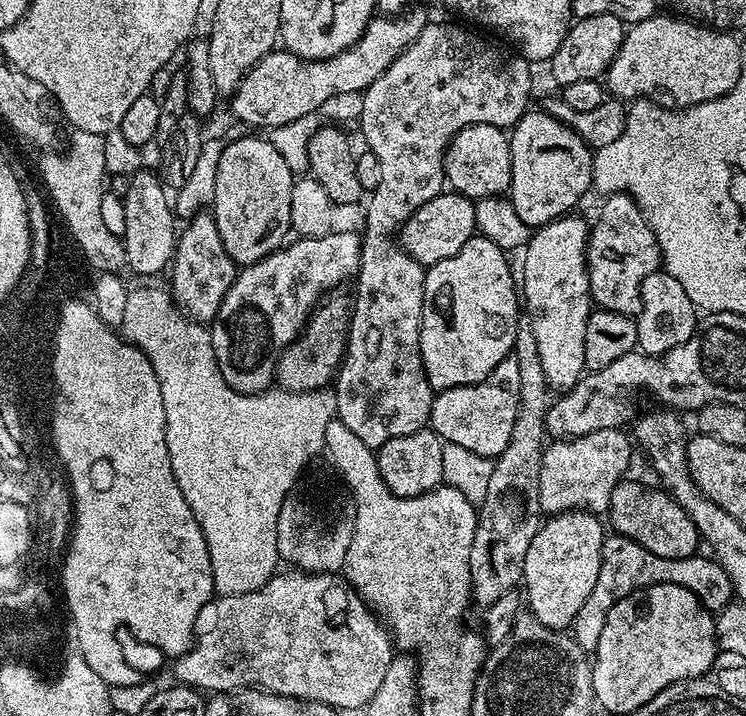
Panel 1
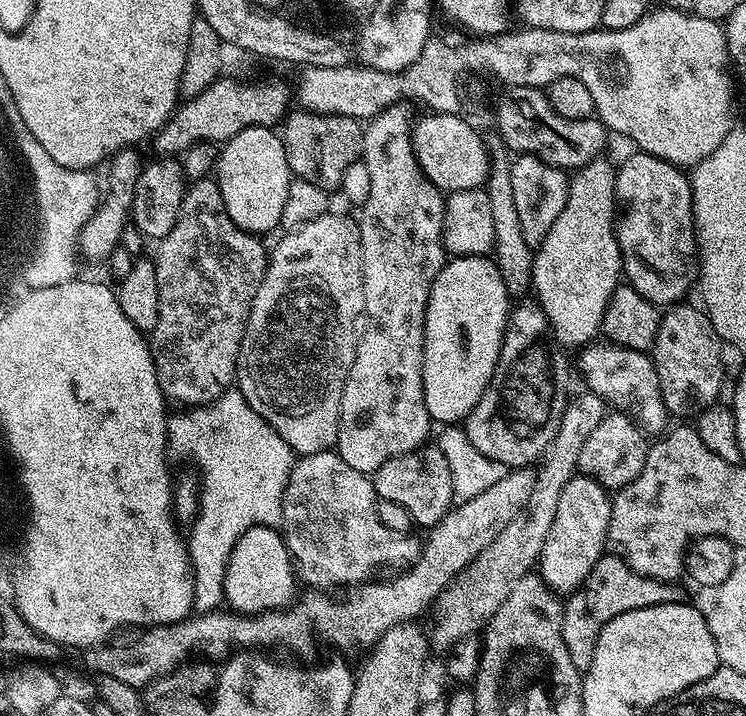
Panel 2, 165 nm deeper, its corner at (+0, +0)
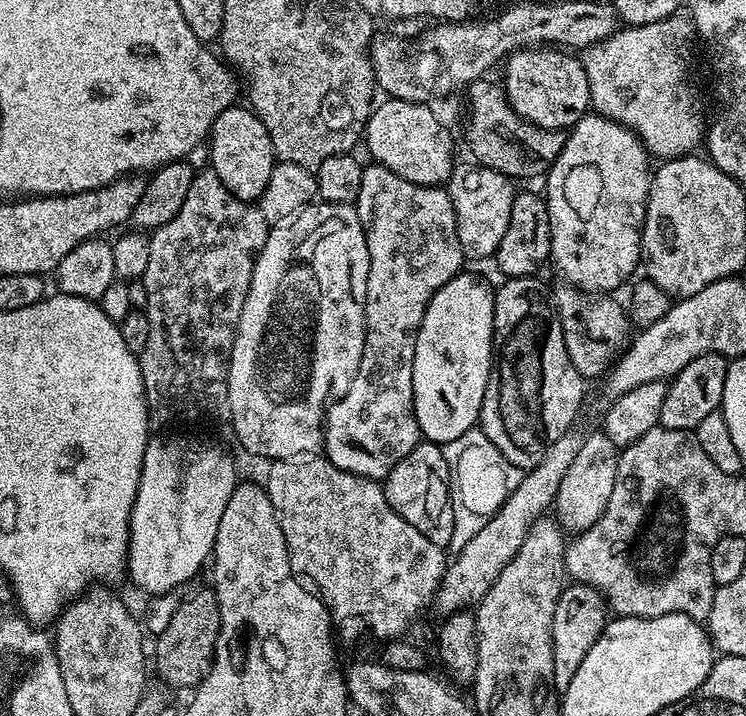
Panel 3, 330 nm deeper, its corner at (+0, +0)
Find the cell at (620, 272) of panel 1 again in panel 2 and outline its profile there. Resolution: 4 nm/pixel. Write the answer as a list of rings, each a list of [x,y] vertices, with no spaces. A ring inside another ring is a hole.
[[[632,150],[632,153],[625,158],[621,164],[616,168],[616,198],[622,205],[622,211],[618,216],[618,223],[616,224],[616,241],[620,247],[620,263],[622,265],[623,279],[630,286],[634,286],[634,290],[638,290],[638,294],[642,294],[642,298],[646,298],[652,304],[657,306],[671,306],[679,304],[685,299],[684,296],[688,292],[688,287],[695,285],[698,280],[698,273],[700,270],[700,251],[696,245],[696,223],[692,217],[692,181],[687,175],[684,176],[679,167],[670,162],[666,162],[662,158],[658,158],[649,152],[642,152],[639,150]]]

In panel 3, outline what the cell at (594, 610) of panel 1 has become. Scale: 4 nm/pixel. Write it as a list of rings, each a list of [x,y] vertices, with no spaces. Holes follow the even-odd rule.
[[[572,582],[561,592],[552,623],[552,649],[554,650],[552,686],[557,693],[563,694],[570,686],[574,674],[578,674],[578,666],[582,666],[582,658],[590,654],[590,646],[598,642],[609,619],[610,609],[604,596],[596,588],[591,588],[588,584]]]

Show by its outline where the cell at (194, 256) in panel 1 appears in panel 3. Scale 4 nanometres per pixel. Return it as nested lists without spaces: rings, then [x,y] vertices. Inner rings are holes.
[[[211,170],[205,172],[197,171],[187,191],[186,200],[182,208],[170,222],[166,222],[161,228],[151,233],[149,250],[150,258],[142,277],[144,284],[144,300],[148,303],[146,313],[149,318],[149,337],[145,349],[140,352],[140,373],[144,383],[144,397],[148,403],[148,418],[153,425],[156,424],[177,424],[177,429],[192,430],[195,424],[220,424],[231,417],[230,402],[228,401],[228,360],[232,357],[232,347],[236,341],[236,327],[242,314],[242,306],[246,302],[246,294],[250,290],[250,282],[254,274],[256,257],[259,256],[262,246],[266,246],[266,238],[270,231],[270,225],[266,218],[262,218],[262,210],[252,202],[240,200],[218,178],[218,174]]]

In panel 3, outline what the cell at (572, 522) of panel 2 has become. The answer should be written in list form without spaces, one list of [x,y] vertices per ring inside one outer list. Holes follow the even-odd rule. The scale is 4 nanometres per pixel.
[[[596,430],[592,433],[589,431],[585,435],[582,450],[578,450],[570,470],[566,470],[566,478],[562,478],[562,486],[558,486],[556,495],[554,516],[565,533],[579,534],[590,530],[590,526],[594,526],[594,522],[602,518],[606,510],[606,502],[610,502],[610,494],[614,494],[619,461],[620,452],[616,444],[610,442],[606,433]]]

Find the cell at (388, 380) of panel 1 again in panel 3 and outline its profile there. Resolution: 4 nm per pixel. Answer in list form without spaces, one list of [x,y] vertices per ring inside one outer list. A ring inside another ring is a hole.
[[[372,162],[362,174],[362,186],[354,207],[364,227],[370,258],[364,303],[364,349],[358,374],[354,382],[350,382],[350,390],[346,390],[346,394],[327,409],[323,451],[334,466],[380,482],[390,474],[395,464],[402,462],[402,458],[421,443],[420,427],[414,414],[416,332],[422,326],[430,298],[434,298],[434,294],[438,294],[450,278],[462,271],[466,257],[462,242],[458,242],[454,206],[443,187],[406,182],[406,178],[398,178],[398,174],[384,165]]]

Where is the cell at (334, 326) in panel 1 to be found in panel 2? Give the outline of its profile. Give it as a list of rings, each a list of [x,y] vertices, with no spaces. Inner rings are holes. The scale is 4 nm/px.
[[[325,214],[319,216],[318,218],[314,218],[314,222],[306,222],[302,226],[285,231],[283,233],[284,237],[282,237],[276,245],[271,245],[268,269],[264,272],[262,282],[254,294],[254,302],[250,306],[250,314],[244,327],[244,337],[240,343],[240,359],[238,361],[239,392],[244,395],[248,405],[291,446],[293,453],[299,454],[300,456],[309,456],[315,452],[327,452],[336,443],[336,435],[340,429],[342,390],[346,386],[346,378],[350,374],[350,366],[354,366],[356,345],[358,343],[358,325],[364,316],[360,226],[353,217],[351,220],[348,216],[332,215],[333,214]]]

